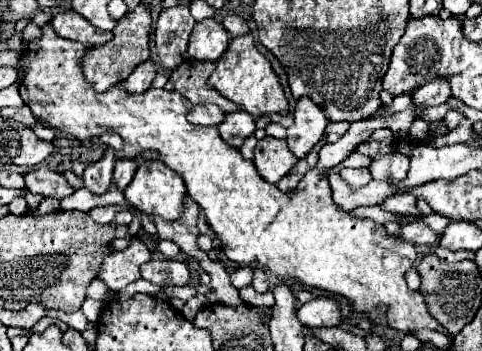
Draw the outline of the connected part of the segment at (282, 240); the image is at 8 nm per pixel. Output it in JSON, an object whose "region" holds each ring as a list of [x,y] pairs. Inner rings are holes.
{"region":[[[47,24],[41,30],[43,36],[33,44],[35,52],[23,54],[17,68],[25,72],[19,94],[43,124],[79,142],[113,128],[125,142],[117,158],[135,158],[143,150],[157,150],[159,160],[183,178],[187,194],[203,208],[229,260],[267,266],[281,280],[297,280],[307,288],[343,296],[357,316],[367,316],[375,308],[387,308],[389,326],[405,334],[441,330],[441,324],[429,314],[423,294],[407,286],[407,269],[403,267],[411,267],[417,258],[414,245],[387,234],[373,220],[353,218],[337,208],[329,182],[321,178],[327,168],[343,162],[377,128],[391,128],[395,136],[409,134],[411,122],[417,118],[415,112],[405,110],[389,118],[353,122],[341,140],[319,150],[321,158],[315,170],[309,170],[299,186],[287,194],[263,180],[251,160],[245,160],[237,148],[223,142],[215,126],[189,124],[187,110],[193,104],[177,90],[151,88],[143,94],[123,94],[117,84],[99,94],[83,78],[81,56],[87,46],[57,36]]]}

